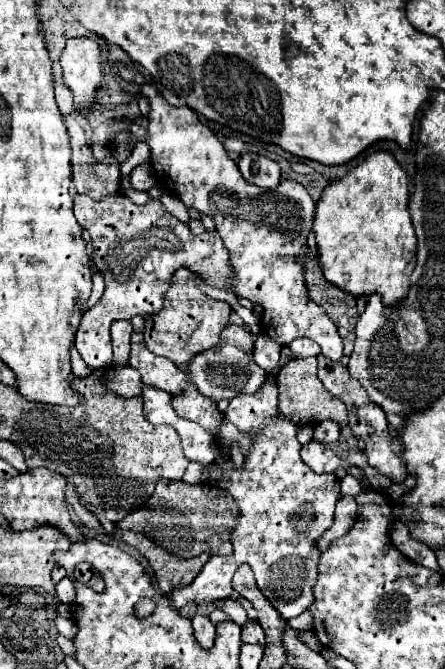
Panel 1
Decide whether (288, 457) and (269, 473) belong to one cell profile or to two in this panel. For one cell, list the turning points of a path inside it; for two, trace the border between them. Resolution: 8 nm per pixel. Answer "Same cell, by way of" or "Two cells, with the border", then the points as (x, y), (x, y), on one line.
Same cell, by way of (280, 467)

